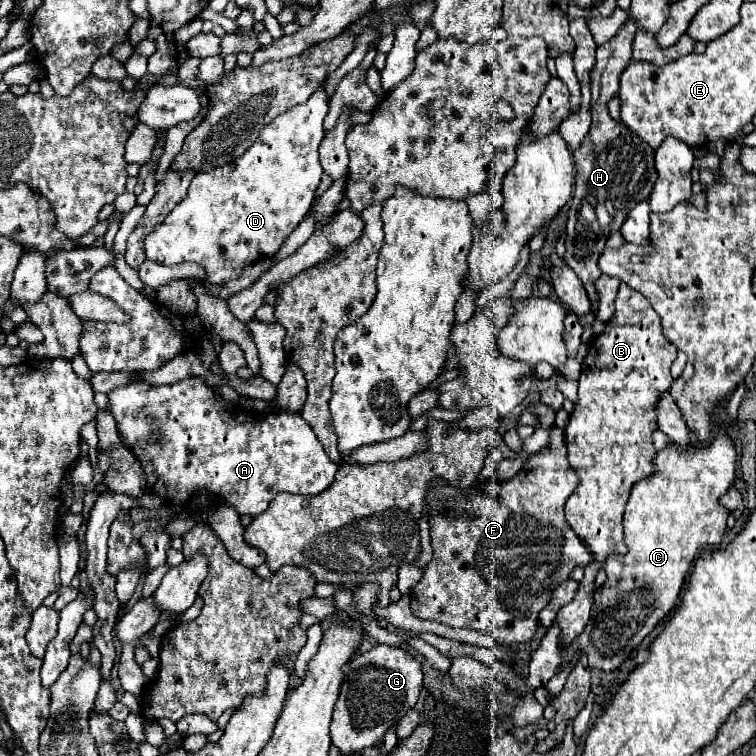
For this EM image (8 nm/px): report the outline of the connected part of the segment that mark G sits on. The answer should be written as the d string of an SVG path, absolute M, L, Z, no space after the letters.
M375 645L371 651L355 655L345 665L345 679L343 679L339 699L335 703L333 719L331 719L331 743L339 747L341 753L357 753L369 745L379 743L387 727L397 723L401 717L405 717L405 713L417 703L421 685L423 685L421 663L415 657L411 657L407 651L403 651L401 647Z

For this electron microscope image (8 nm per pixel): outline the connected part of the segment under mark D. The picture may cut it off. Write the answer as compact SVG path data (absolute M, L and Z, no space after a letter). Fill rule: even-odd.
M327 79L321 87L317 87L309 101L287 109L269 125L265 125L257 141L241 157L217 169L197 173L189 185L187 197L165 217L165 221L153 233L143 239L145 257L161 265L197 263L205 269L205 283L211 283L215 287L223 287L227 281L237 279L243 269L253 265L255 261L263 257L273 257L283 245L283 241L291 235L291 231L309 213L315 191L321 183L323 169L319 165L317 147L325 137L323 117L329 107L329 95L325 85Z

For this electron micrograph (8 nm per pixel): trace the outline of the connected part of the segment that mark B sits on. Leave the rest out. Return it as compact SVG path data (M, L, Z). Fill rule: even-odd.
M621 283L615 299L615 315L607 323L607 329L601 335L593 337L589 343L589 353L583 359L583 365L587 367L581 369L579 377L579 399L575 401L575 411L571 413L569 425L565 427L569 465L579 475L579 485L565 503L565 519L593 551L593 571L605 563L607 555L623 555L627 551L623 533L623 509L627 505L633 483L647 477L649 471L653 473L651 459L655 447L651 443L651 433L653 429L657 429L655 403L673 381L669 367L675 357L677 347L661 335L661 323L655 309L641 293Z

